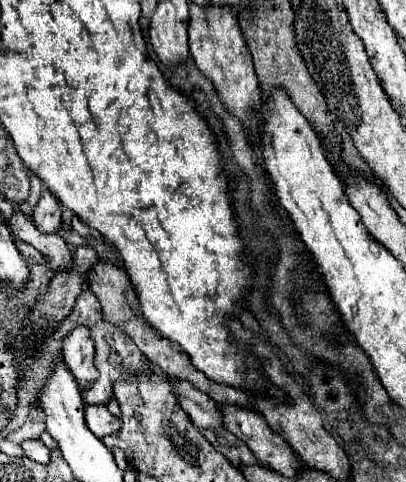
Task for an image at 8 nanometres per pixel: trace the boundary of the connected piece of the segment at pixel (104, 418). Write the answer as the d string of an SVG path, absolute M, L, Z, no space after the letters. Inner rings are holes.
M94 404L94 406L86 406L86 424L92 430L94 436L104 438L108 434L114 434L120 428L120 422L108 412L108 408L104 404Z

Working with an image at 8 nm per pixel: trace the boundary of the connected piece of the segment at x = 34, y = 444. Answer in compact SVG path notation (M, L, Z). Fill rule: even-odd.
M32 438L32 440L24 440L20 442L20 448L24 450L24 454L34 460L34 462L40 462L40 464L48 464L50 460L50 450L44 446L42 440L38 438Z

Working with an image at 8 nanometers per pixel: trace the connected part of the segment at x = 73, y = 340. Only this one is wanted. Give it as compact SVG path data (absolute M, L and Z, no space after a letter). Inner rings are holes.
M76 326L68 336L64 336L62 356L80 388L86 388L92 384L92 380L96 380L94 344L90 340L88 328Z

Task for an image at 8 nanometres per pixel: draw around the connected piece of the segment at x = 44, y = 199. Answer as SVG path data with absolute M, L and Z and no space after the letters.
M44 190L38 204L34 206L34 214L32 218L36 220L36 226L42 230L42 232L50 232L54 234L60 226L60 220L62 220L62 206L60 206L60 200L50 192L50 190Z

